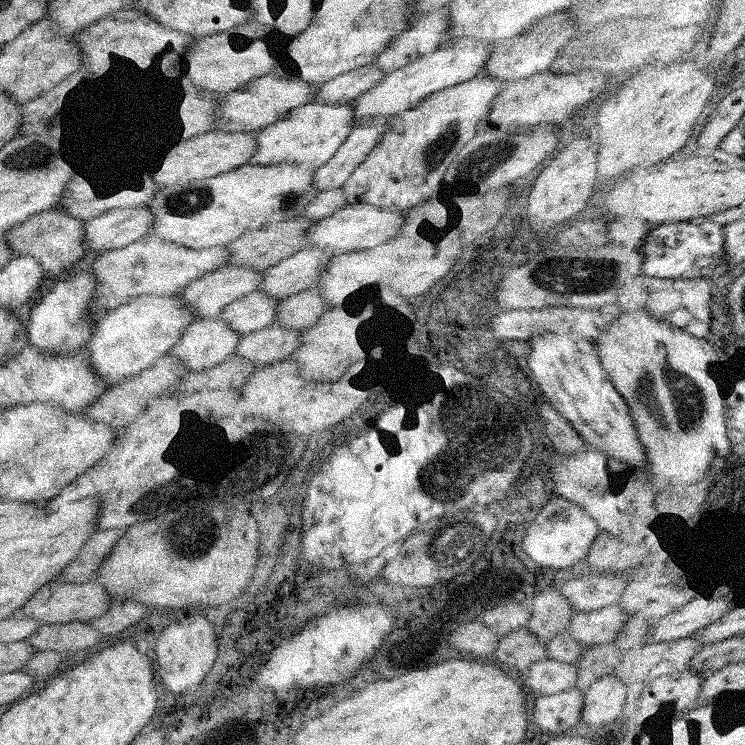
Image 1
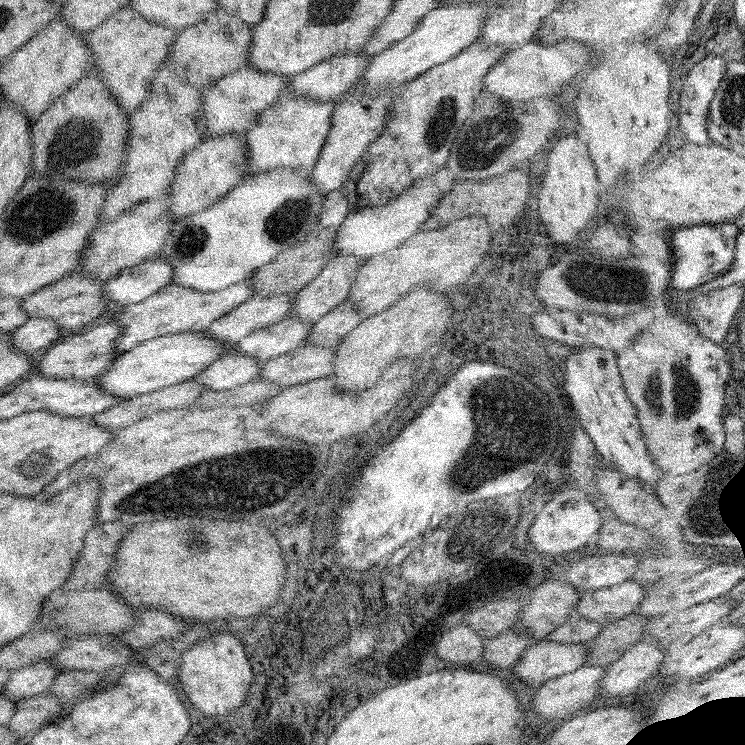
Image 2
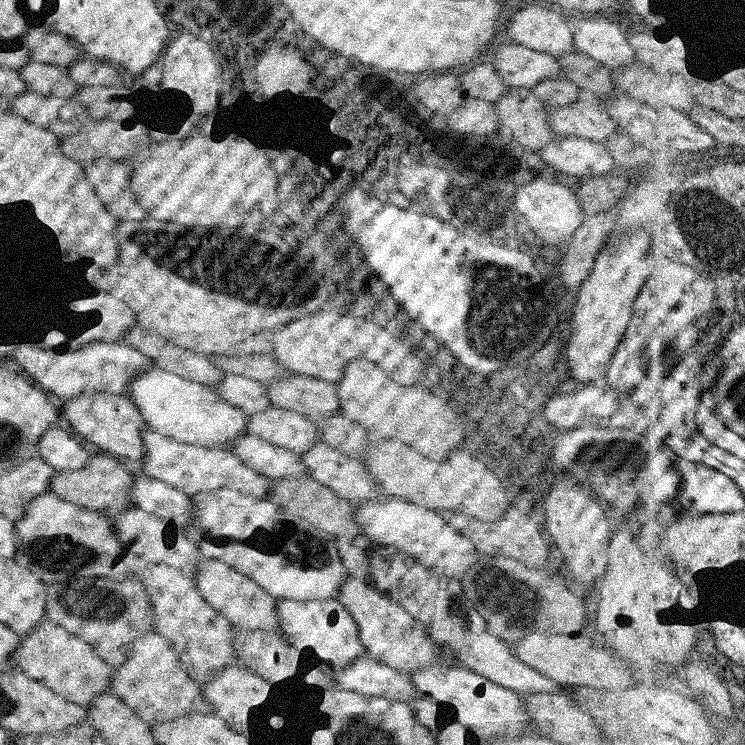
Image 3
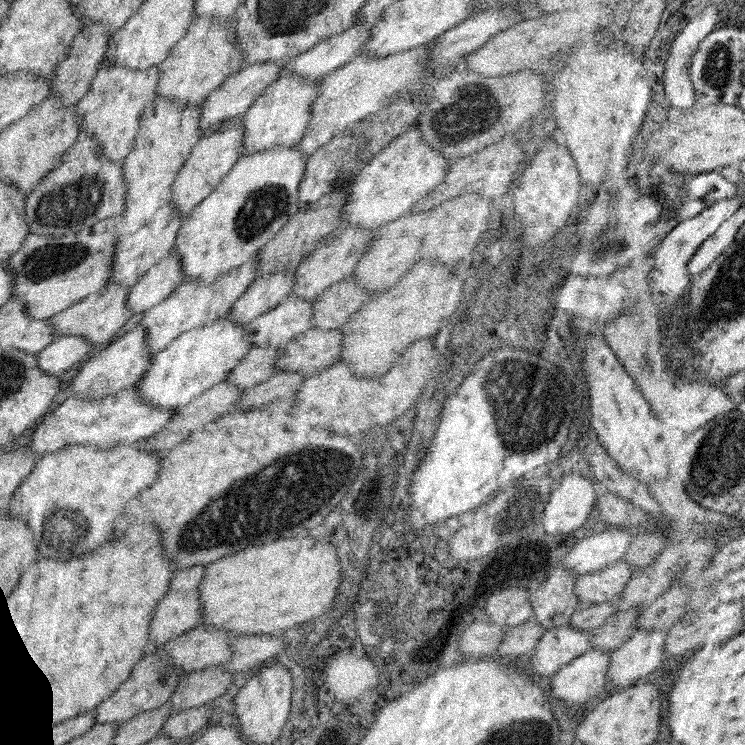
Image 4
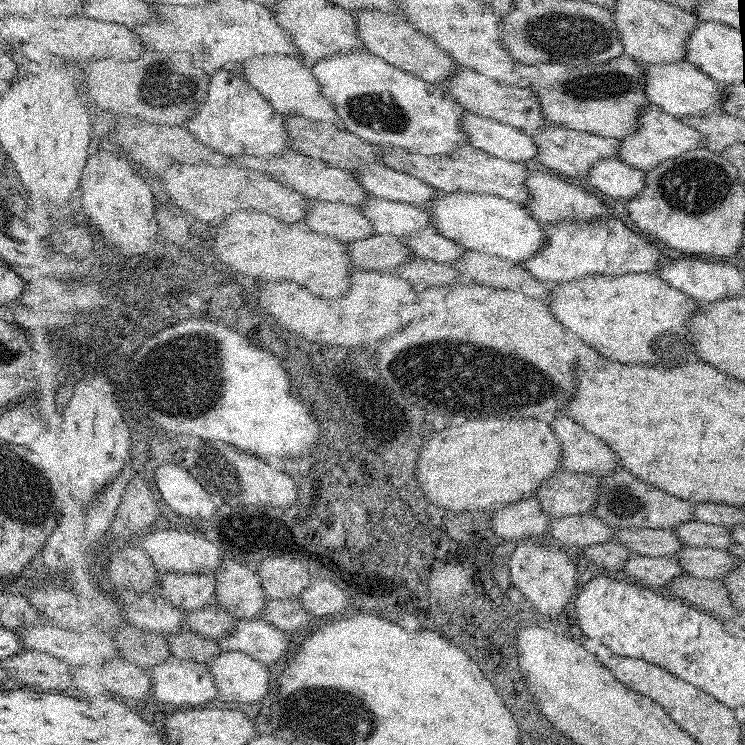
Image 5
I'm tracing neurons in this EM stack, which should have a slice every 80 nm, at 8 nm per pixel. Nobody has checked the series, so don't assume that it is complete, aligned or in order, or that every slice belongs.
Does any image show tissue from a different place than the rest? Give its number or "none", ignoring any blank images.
none

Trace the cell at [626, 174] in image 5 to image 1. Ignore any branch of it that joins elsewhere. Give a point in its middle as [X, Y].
[19, 279]

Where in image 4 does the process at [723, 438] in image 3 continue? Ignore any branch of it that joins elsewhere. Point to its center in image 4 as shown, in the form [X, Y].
[718, 243]

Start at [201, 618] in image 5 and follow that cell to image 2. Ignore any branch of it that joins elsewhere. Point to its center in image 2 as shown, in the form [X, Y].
[575, 630]

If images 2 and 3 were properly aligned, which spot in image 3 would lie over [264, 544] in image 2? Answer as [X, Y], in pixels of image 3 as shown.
[248, 207]

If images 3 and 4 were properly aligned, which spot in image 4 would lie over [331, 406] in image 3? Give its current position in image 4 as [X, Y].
[322, 344]

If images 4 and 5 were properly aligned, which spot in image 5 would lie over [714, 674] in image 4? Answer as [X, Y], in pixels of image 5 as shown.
[101, 727]

